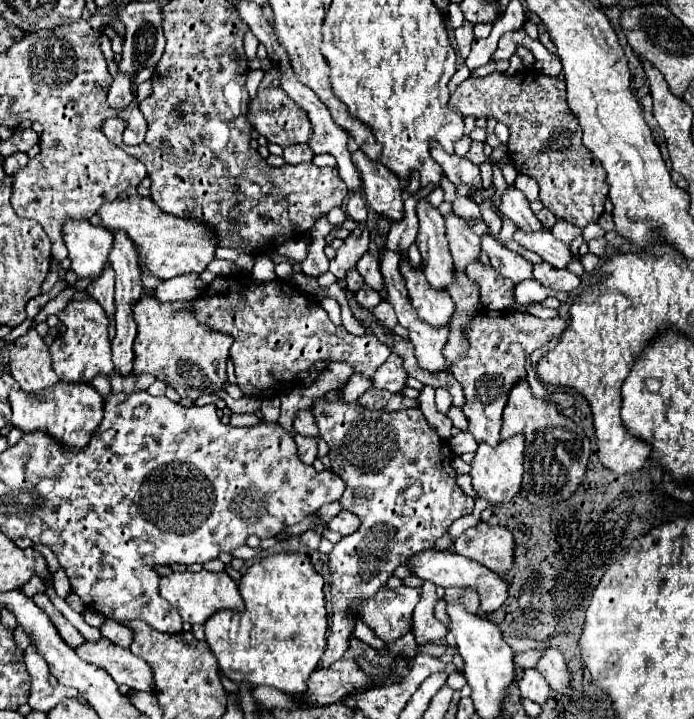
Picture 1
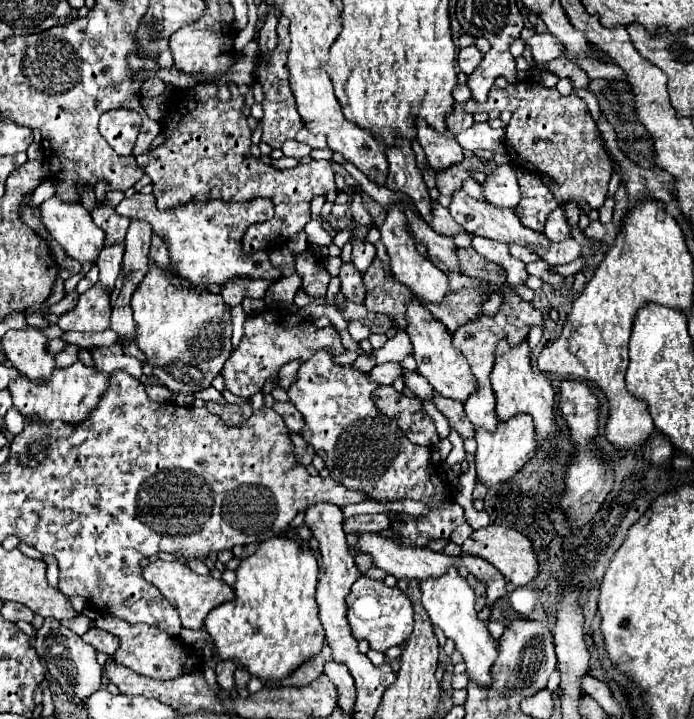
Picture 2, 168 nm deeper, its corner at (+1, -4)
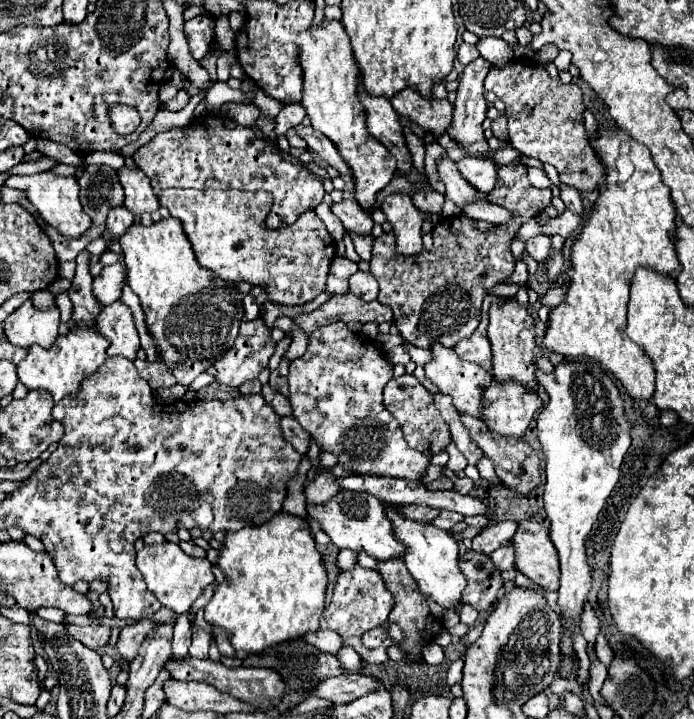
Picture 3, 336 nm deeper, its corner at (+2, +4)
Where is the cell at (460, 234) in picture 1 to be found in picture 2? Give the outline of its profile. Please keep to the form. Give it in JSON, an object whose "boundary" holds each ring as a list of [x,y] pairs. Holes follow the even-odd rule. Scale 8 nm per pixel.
{"boundary":[[[433,204],[431,208],[431,214],[433,214],[433,220],[431,220],[431,228],[437,232],[437,234],[445,234],[445,236],[453,236],[457,232],[463,232],[463,228],[453,220],[453,216],[449,214],[449,208],[441,206],[441,204]]]}

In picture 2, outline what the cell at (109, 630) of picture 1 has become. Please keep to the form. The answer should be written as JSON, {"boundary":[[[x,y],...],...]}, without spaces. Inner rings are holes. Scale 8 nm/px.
{"boundary":[[[89,628],[81,638],[83,638],[83,642],[91,644],[95,650],[105,652],[105,654],[109,654],[109,656],[117,650],[117,638],[115,638],[115,636],[111,636],[109,632],[105,632],[105,630]]]}

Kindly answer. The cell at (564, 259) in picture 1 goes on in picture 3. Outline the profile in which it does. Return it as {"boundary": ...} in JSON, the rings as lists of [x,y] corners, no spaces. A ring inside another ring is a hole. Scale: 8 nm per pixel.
{"boundary":[[[450,158],[438,160],[438,174],[446,186],[446,198],[458,206],[458,212],[464,212],[464,208],[474,200],[488,200],[488,194],[476,192],[476,188],[472,188],[472,184],[468,184],[468,180],[456,172],[456,164]]]}

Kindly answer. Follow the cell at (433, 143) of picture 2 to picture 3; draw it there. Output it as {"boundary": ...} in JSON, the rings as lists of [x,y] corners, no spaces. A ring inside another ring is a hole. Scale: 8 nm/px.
{"boundary":[[[408,88],[398,92],[390,100],[390,104],[396,108],[400,116],[408,116],[412,122],[422,126],[426,132],[430,132],[434,138],[440,138],[446,134],[446,130],[452,124],[452,104],[448,100],[424,100],[416,90]]]}

